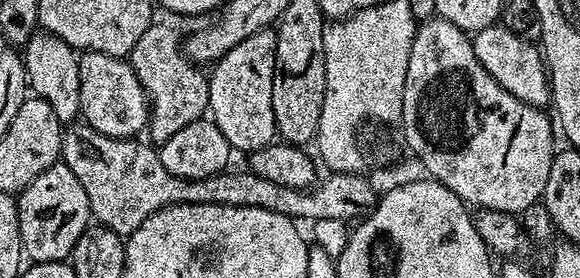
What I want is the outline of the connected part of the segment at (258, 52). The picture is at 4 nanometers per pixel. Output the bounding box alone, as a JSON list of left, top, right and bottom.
[209,30,276,154]

